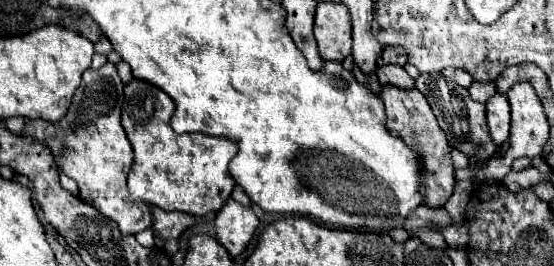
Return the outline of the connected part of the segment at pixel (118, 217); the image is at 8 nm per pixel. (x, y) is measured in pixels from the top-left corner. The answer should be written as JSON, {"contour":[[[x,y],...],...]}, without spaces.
{"contour":[[[105,63],[101,69],[87,69],[83,73],[81,85],[77,87],[67,115],[59,123],[27,121],[21,135],[47,145],[55,157],[59,169],[77,181],[79,199],[91,203],[107,219],[119,225],[123,235],[135,235],[151,227],[153,215],[151,209],[139,209],[139,203],[131,199],[125,179],[133,163],[133,151],[129,139],[121,127],[121,101],[123,101],[123,83],[117,75],[115,65]]]}

